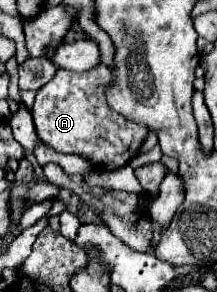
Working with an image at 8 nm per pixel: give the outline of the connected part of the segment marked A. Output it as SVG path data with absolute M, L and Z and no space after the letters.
M103 63L83 73L57 69L55 77L37 91L35 103L31 107L39 139L59 153L87 155L105 169L117 169L129 163L129 147L133 159L139 153L149 131L147 127L131 123L123 115L107 107L105 85L109 81L111 73Z

